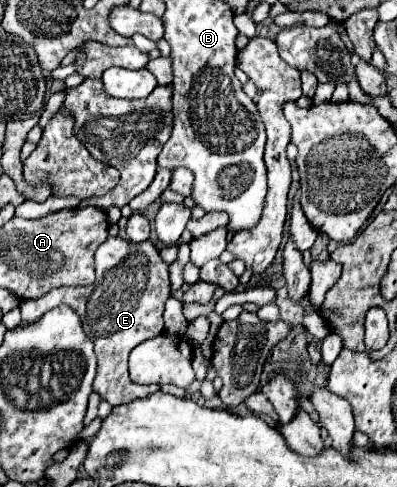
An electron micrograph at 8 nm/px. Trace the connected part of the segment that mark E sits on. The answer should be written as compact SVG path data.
M108 237L96 251L96 281L94 281L94 285L58 287L58 289L42 295L38 299L22 301L20 311L22 311L22 321L32 323L32 321L38 321L46 311L58 307L60 303L70 305L80 315L82 325L84 325L84 333L94 343L94 351L98 357L98 369L96 369L96 379L92 383L92 391L98 393L102 399L110 401L110 405L122 405L122 403L130 403L134 399L146 397L146 395L160 390L160 386L157 384L138 385L138 383L130 381L130 377L128 377L128 355L138 343L162 333L162 329L164 329L162 313L164 313L164 303L168 301L168 297L170 297L168 265L160 259L158 249L152 245L152 241L130 243L130 241L122 241L120 237Z

